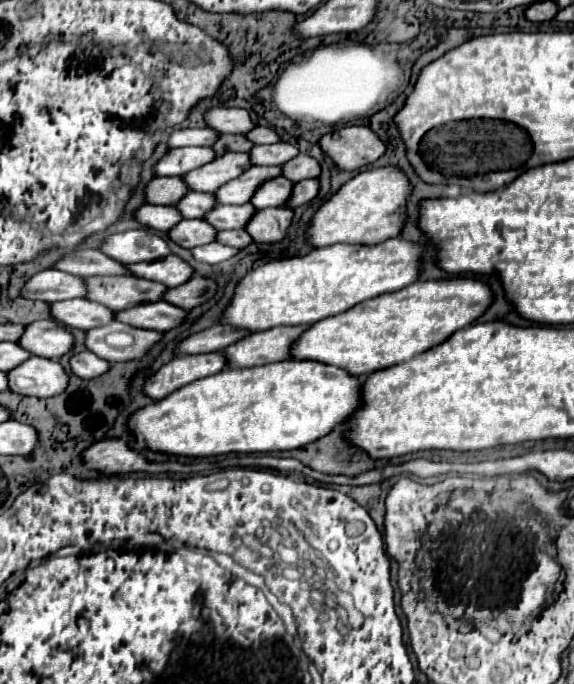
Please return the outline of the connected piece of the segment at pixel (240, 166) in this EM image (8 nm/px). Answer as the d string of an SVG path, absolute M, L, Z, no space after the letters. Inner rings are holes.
M225 153L223 157L217 157L217 161L211 161L201 169L193 169L193 173L183 177L189 181L189 187L195 187L203 193L215 193L221 185L237 179L249 167L253 167L249 153Z

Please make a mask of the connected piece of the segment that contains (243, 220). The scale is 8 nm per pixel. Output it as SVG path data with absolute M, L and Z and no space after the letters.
M251 203L249 205L217 205L217 209L213 209L213 213L205 217L205 221L209 221L217 231L245 229L245 225L253 219L255 213L257 209Z

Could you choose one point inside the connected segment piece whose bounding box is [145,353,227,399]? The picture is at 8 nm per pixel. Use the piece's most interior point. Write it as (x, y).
(183, 370)

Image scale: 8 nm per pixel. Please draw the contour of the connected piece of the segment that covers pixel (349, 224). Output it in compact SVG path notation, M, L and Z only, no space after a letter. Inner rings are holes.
M395 165L361 171L315 213L309 227L309 243L313 247L327 247L335 243L377 245L379 241L397 237L407 223L407 203L411 191L413 185L409 177Z

